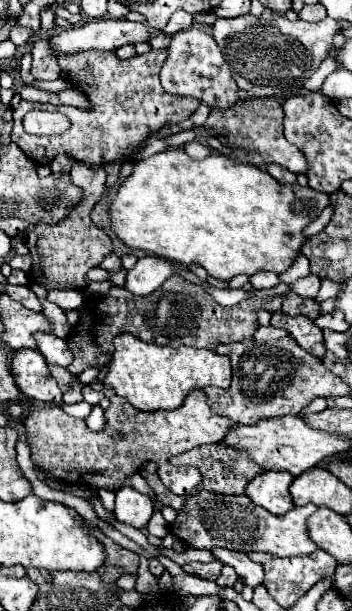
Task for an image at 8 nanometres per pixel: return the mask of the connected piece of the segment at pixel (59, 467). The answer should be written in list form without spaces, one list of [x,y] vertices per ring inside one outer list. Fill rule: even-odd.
[[[192,390],[180,408],[156,412],[134,410],[120,396],[114,396],[106,410],[106,426],[100,432],[92,432],[84,420],[68,416],[62,406],[54,404],[42,404],[24,418],[32,462],[40,470],[64,484],[88,484],[110,492],[116,492],[142,462],[168,462],[172,456],[184,454],[202,444],[220,442],[230,426],[232,422],[228,422],[228,418],[220,418],[208,410],[202,390]],[[116,434],[122,434],[122,438],[116,440]]]

